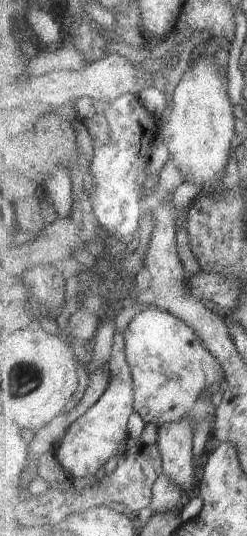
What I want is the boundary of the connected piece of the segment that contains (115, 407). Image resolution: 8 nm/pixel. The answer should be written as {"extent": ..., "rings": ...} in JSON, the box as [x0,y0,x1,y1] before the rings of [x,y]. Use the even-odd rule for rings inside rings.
{"extent":[54,331,136,479],"rings":[[[116,331],[113,337],[112,353],[107,363],[110,382],[103,397],[78,417],[66,431],[63,441],[54,451],[55,457],[67,471],[70,479],[75,477],[102,474],[102,467],[113,456],[119,457],[129,449],[127,447],[127,421],[136,411],[134,408],[134,379],[132,369],[126,358],[126,339],[124,331]]]}

